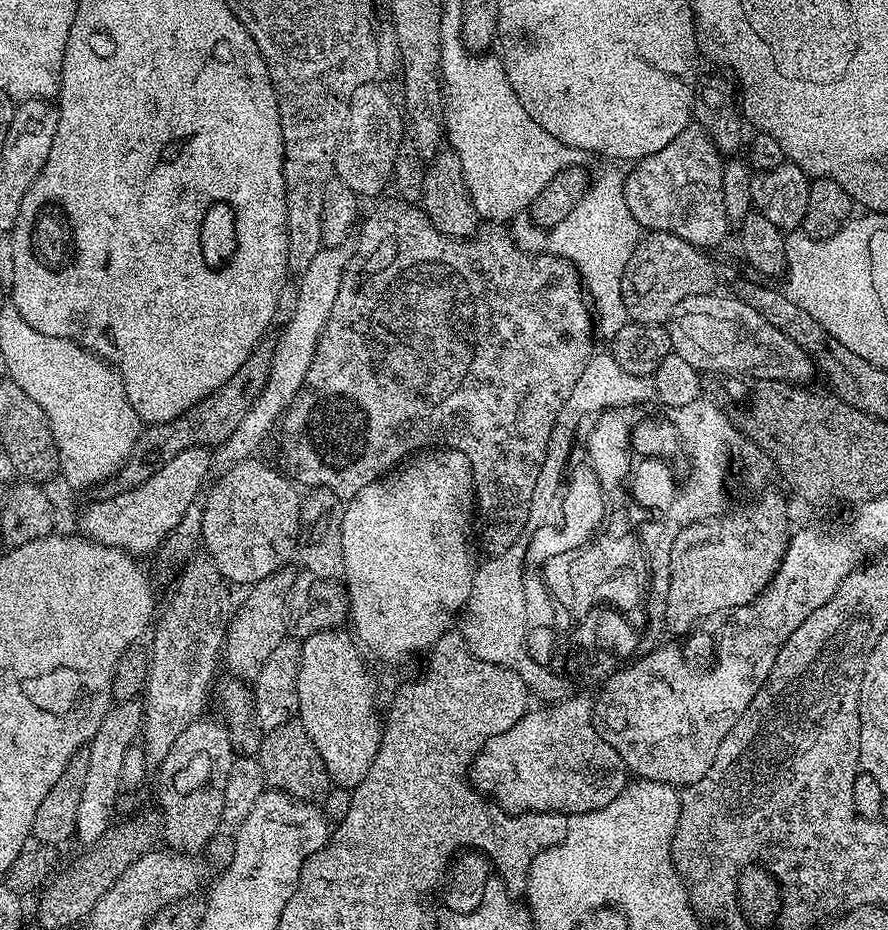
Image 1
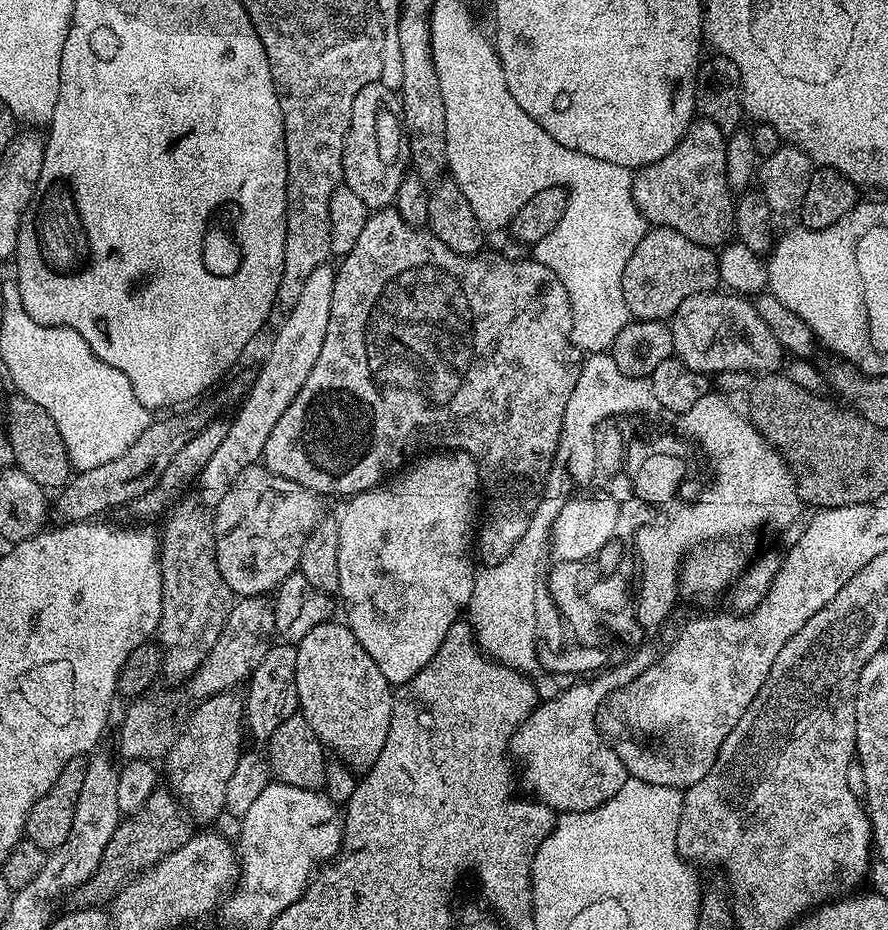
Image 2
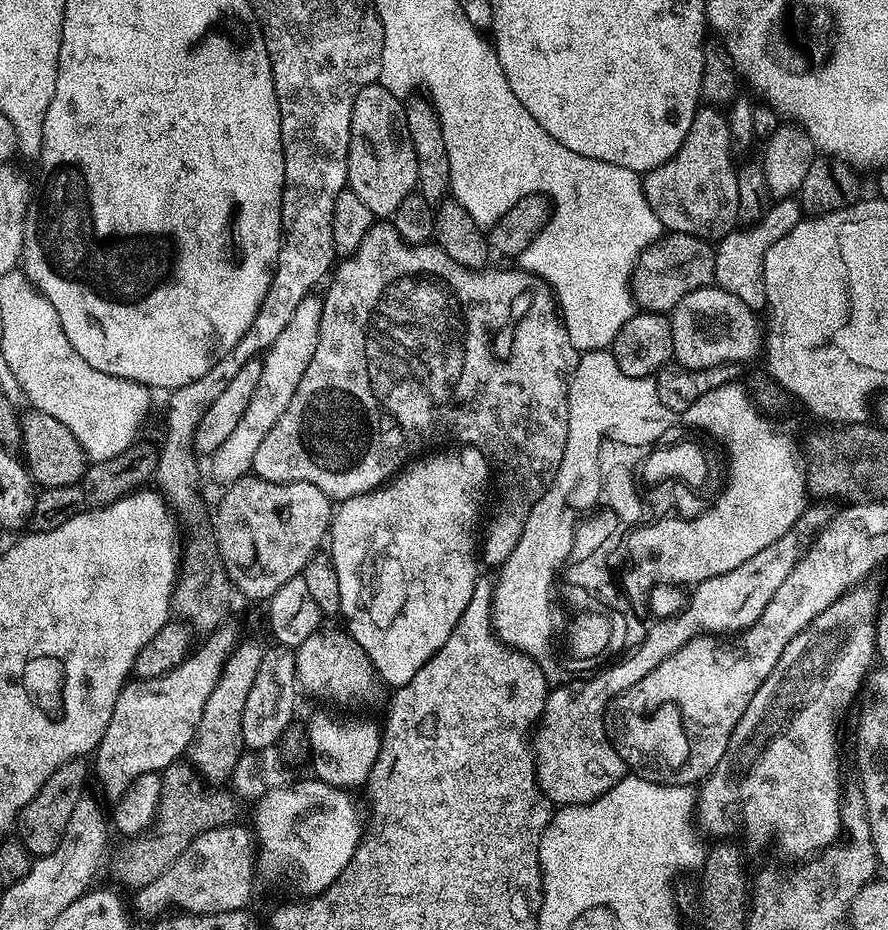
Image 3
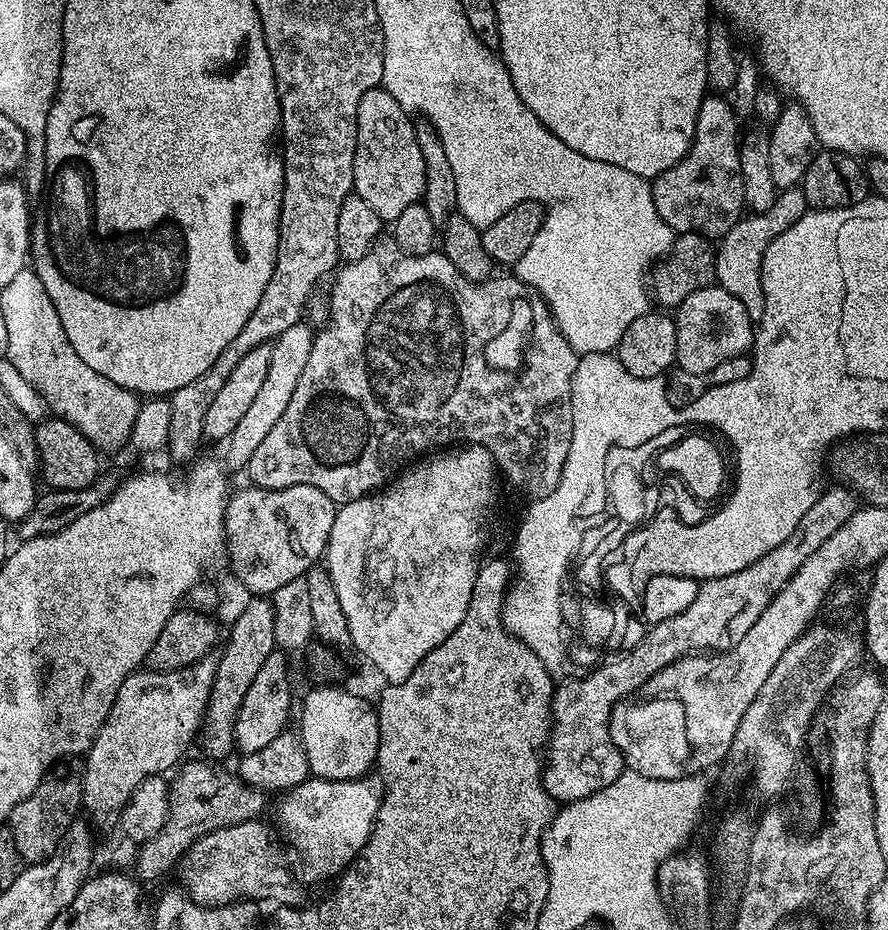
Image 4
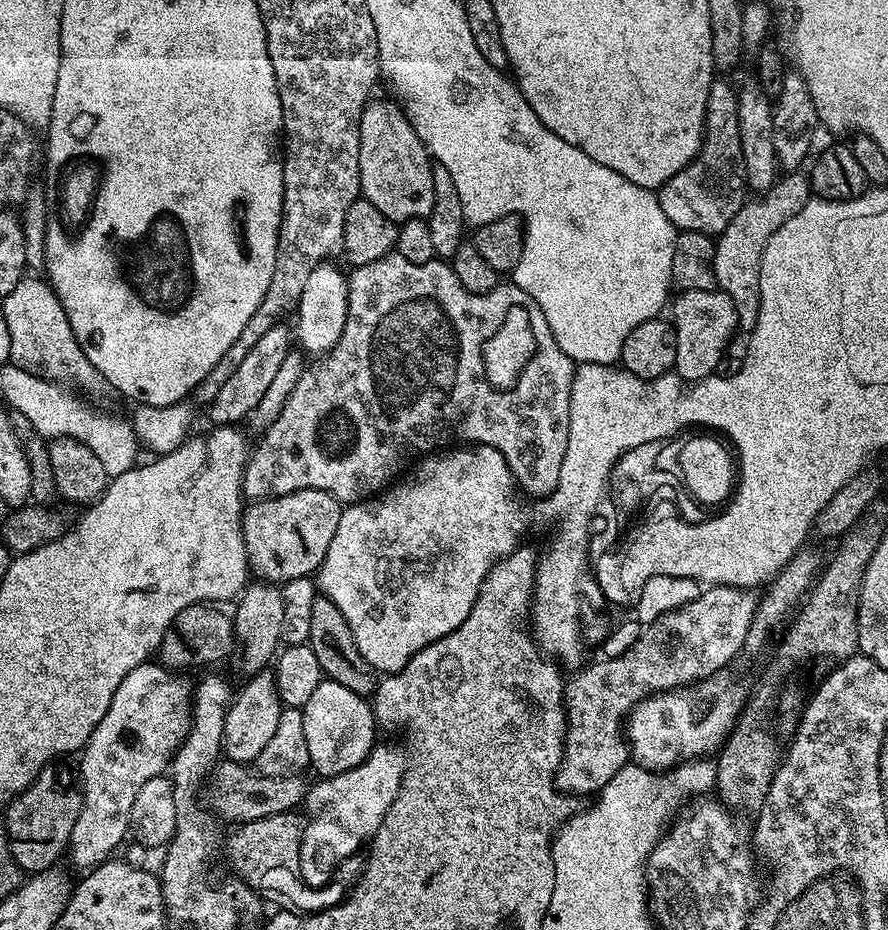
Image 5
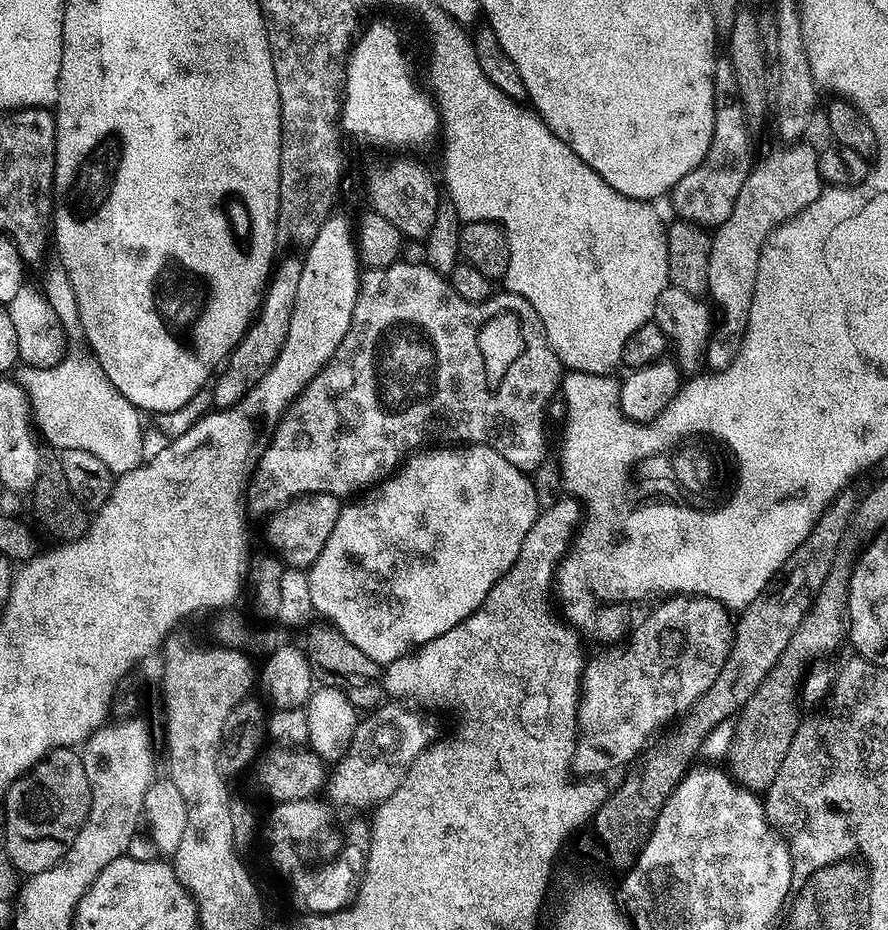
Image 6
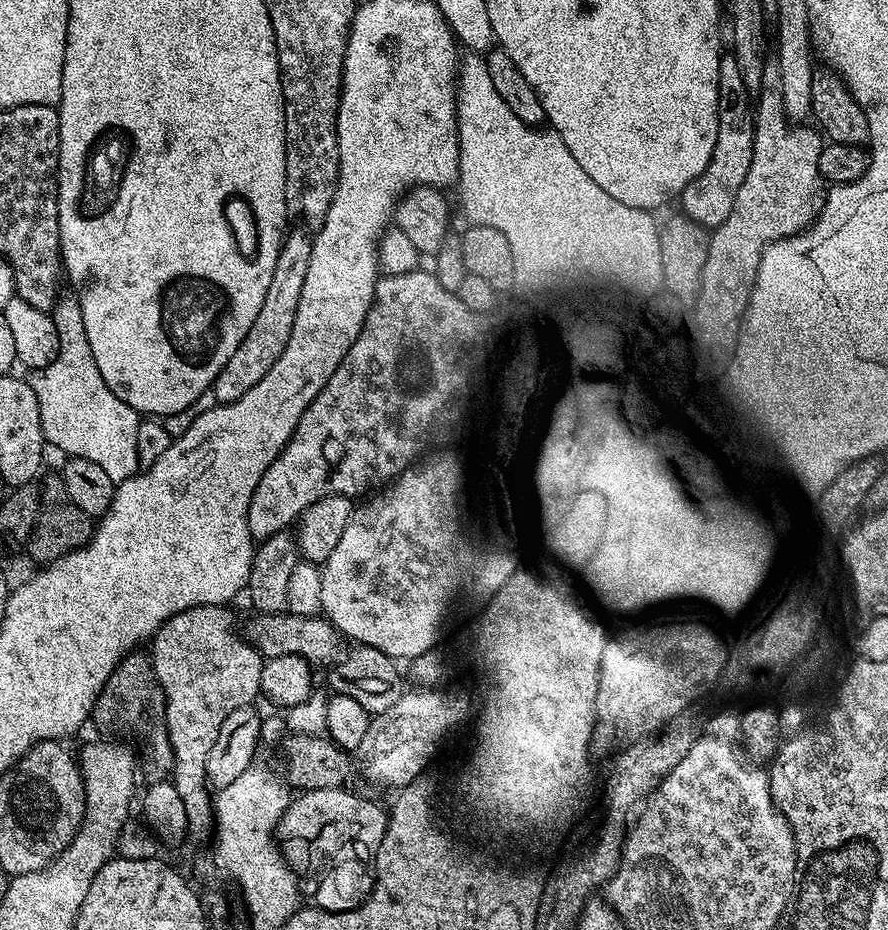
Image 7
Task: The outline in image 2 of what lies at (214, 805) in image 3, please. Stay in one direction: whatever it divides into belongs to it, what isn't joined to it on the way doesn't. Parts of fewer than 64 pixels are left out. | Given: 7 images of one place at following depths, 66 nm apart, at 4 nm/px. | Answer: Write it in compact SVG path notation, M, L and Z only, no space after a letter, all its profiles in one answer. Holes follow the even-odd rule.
M158 786L135 815L121 819L114 830L114 838L102 854L102 862L95 874L74 893L75 907L94 908L104 906L128 883L129 880L152 868L159 860L181 848L189 838L189 817L179 800L167 787Z

